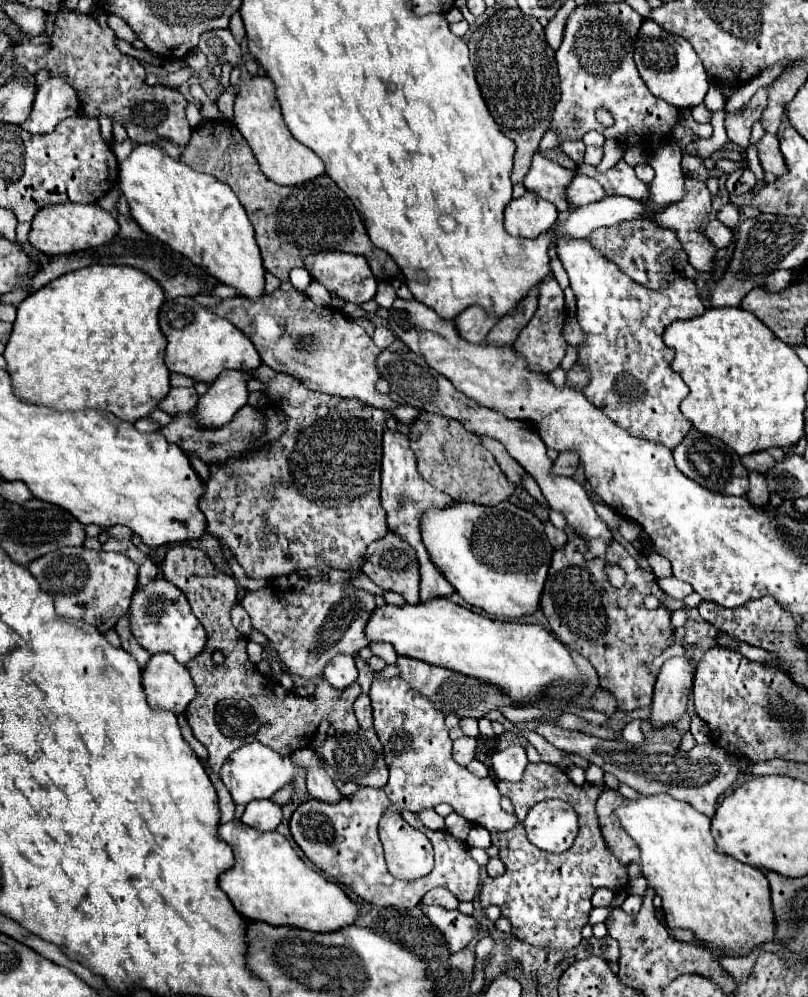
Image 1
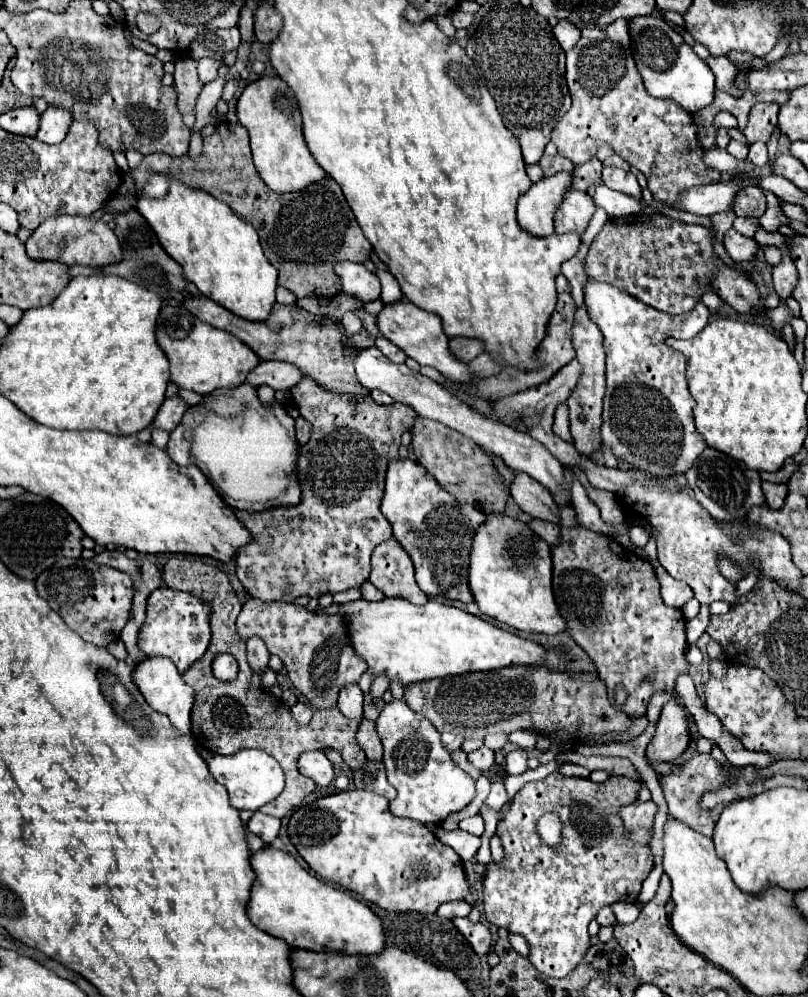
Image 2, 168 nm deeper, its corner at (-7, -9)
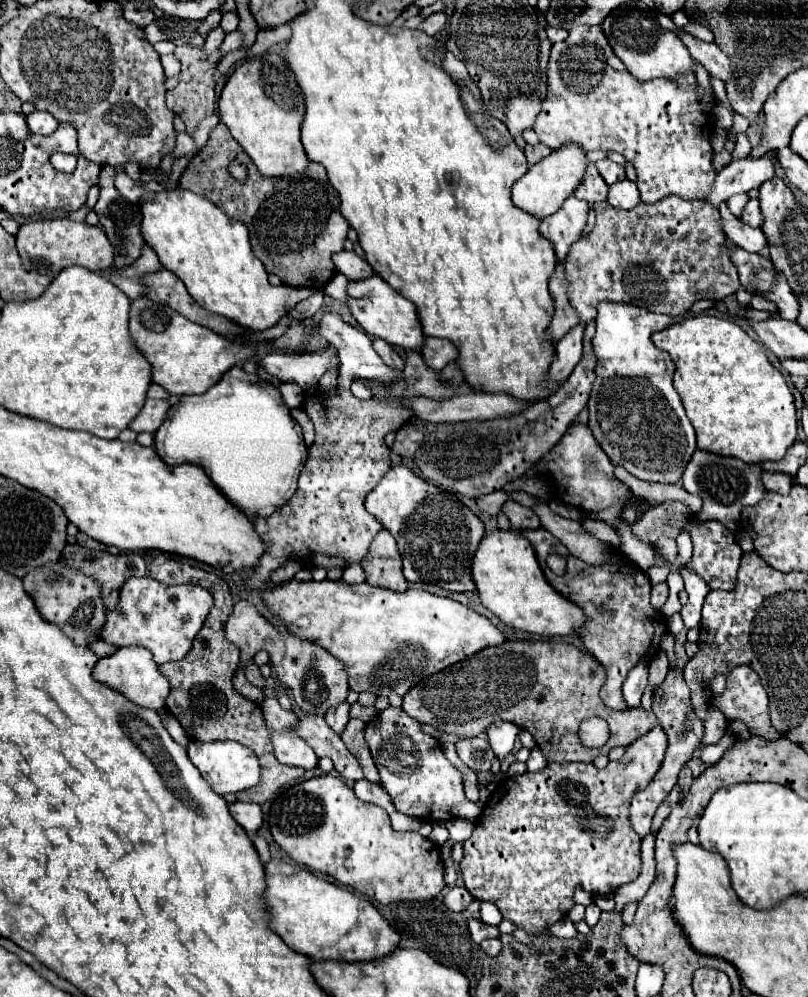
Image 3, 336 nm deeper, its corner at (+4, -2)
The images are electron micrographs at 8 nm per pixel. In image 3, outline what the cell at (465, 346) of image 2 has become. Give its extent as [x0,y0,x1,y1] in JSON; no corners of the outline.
[423,338,459,370]

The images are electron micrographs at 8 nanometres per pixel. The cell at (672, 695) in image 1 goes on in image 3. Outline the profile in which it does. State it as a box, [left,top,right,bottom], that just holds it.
[459,724,667,950]

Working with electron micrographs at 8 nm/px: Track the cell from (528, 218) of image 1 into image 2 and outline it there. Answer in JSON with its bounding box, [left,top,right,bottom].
[518,171,572,237]

